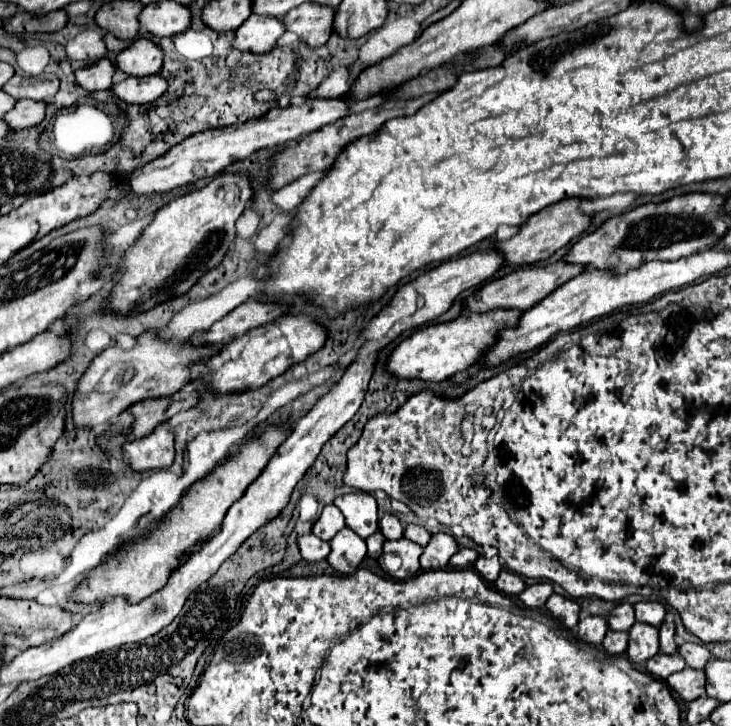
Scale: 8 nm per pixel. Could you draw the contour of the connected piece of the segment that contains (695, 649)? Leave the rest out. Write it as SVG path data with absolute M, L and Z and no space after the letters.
M683 643L679 645L677 653L685 659L685 665L691 669L703 669L705 663L711 659L711 653L697 643Z

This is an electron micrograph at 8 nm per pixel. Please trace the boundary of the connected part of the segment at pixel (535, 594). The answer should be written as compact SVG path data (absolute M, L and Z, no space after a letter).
M535 583L535 585L527 587L527 589L519 595L519 599L521 599L521 603L523 603L525 607L529 607L529 609L541 609L541 607L545 605L545 601L549 599L551 593L553 593L551 583Z

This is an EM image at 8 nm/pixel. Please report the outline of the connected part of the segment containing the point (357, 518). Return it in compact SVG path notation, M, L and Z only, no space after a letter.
M349 493L349 495L341 495L333 501L339 511L345 517L345 525L355 531L361 539L367 539L367 535L377 531L377 523L379 523L379 515L377 515L377 503L375 497L371 493Z

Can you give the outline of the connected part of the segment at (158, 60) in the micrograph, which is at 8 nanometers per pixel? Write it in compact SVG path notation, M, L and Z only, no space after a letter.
M137 39L131 47L117 55L115 67L129 77L145 77L159 73L163 63L161 49L151 39Z

